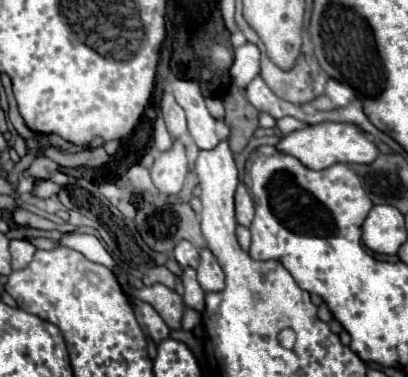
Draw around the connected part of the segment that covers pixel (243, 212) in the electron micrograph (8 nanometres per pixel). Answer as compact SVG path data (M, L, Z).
M240 184L236 190L236 220L242 226L250 226L254 220L254 204L244 184Z

